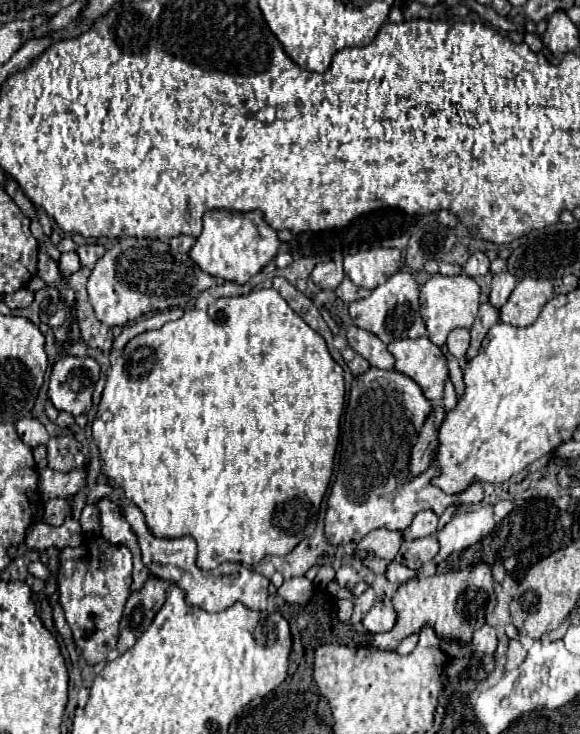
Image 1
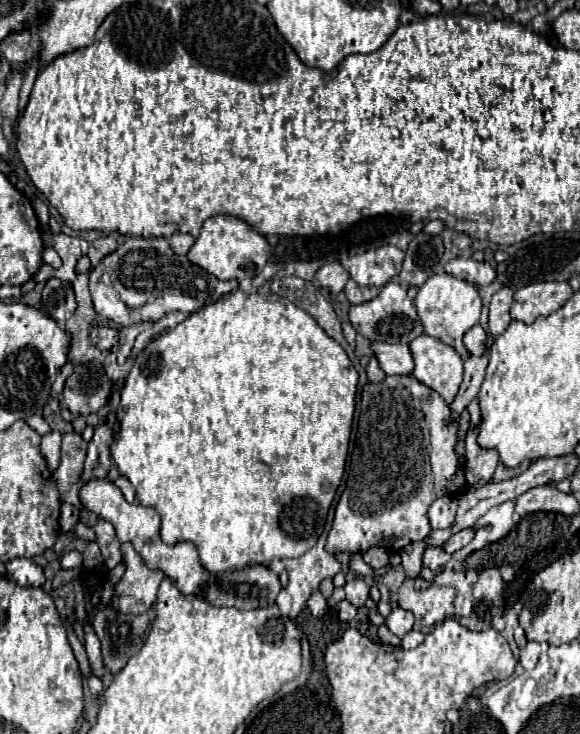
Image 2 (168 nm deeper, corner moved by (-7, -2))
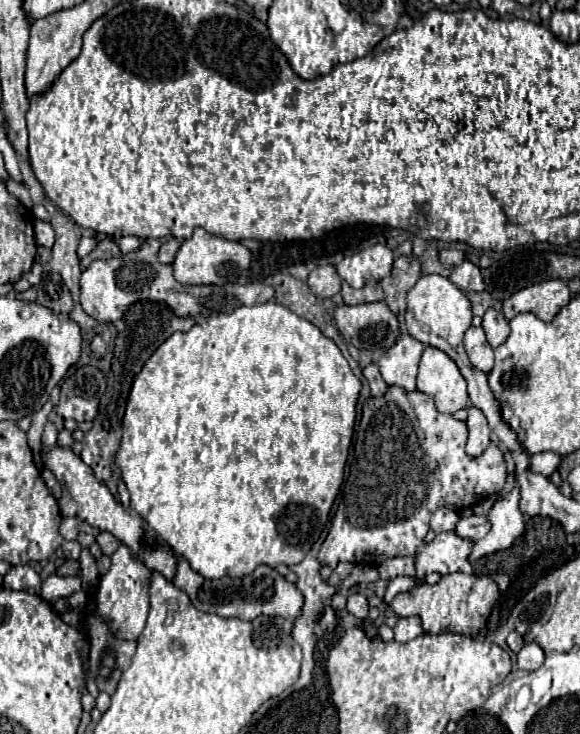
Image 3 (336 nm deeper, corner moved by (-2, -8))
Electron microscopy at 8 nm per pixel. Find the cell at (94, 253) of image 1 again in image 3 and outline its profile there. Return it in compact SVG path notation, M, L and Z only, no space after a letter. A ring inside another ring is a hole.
M103 239L103 241L97 243L97 247L85 259L81 259L81 267L87 269L91 265L91 261L95 261L95 259L111 259L111 257L117 257L119 253L121 253L119 247L111 239Z

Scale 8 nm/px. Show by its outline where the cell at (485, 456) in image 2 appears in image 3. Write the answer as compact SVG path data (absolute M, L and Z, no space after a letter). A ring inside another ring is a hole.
M469 407L467 409L469 417L467 417L467 427L469 427L469 439L467 439L467 445L465 445L465 453L469 457L479 457L483 455L483 451L489 447L489 425L485 421L485 415L477 409L477 407Z

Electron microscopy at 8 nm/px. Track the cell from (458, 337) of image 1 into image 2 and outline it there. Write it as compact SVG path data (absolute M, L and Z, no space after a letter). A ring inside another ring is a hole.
M474 325L466 335L464 335L464 345L466 349L470 351L470 355L474 357L482 357L484 351L486 351L486 341L488 341L488 335L484 331L482 325Z

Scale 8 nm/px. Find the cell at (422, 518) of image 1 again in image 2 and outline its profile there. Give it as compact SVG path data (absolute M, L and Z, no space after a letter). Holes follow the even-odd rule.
M440 497L430 505L428 517L432 529L446 529L454 523L456 517L456 499L454 497Z

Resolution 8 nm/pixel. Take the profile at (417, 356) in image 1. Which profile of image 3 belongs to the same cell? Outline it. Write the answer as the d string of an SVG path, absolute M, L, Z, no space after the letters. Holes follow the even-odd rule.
M425 347L419 363L417 389L435 399L441 413L455 413L469 405L467 383L457 365L439 349Z

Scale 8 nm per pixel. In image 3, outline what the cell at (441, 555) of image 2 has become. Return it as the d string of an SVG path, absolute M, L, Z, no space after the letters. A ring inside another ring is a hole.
M389 387L389 391L387 391L383 397L373 399L373 405L371 405L371 401L369 401L369 403L365 401L365 405L363 405L363 417L361 417L359 427L361 427L361 435L359 435L359 439L361 439L361 441L359 441L361 447L359 447L359 449L363 451L363 455L357 457L359 461L355 461L355 463L357 463L357 465L355 465L355 471L349 471L349 477L347 477L345 483L343 483L343 485L345 485L345 493L343 493L343 489L341 489L341 501L339 501L337 513L335 513L335 517L333 517L333 523L331 523L329 535L327 535L323 547L321 547L319 555L317 555L317 559L321 561L321 565L325 563L325 565L329 565L331 569L335 569L337 563L341 563L341 561L379 565L379 563L383 563L383 561L389 559L389 557L415 555L415 565L417 565L417 575L415 575L415 577L417 577L419 581L421 581L427 573L433 573L433 571L437 571L437 573L441 573L441 575L445 575L445 573L453 573L453 571L461 571L463 573L471 574L473 572L472 565L469 561L469 554L471 553L471 547L473 547L471 541L469 541L469 545L467 545L467 543L461 541L461 537L457 537L453 531L449 531L449 533L439 533L437 539L435 539L431 545L425 545L425 543L423 543L423 537L425 537L427 531L429 531L429 517L431 517L431 513L433 513L437 507L451 507L451 505L457 505L457 507L471 507L473 503L479 503L479 501L487 499L491 493L503 489L503 483L505 483L505 479L507 479L507 469L505 469L503 453L491 443L489 449L487 449L481 457L471 459L471 457L465 453L467 425L465 425L463 421L457 421L453 415L443 415L443 413L439 413L439 411L435 409L435 404L433 399L431 399L431 396L421 393L418 390L406 392L403 391L403 389L399 389L399 387ZM441 461L443 461L443 463L441 463ZM457 539L459 539L459 541L457 541ZM457 559L462 559L462 565L460 568L457 567Z

